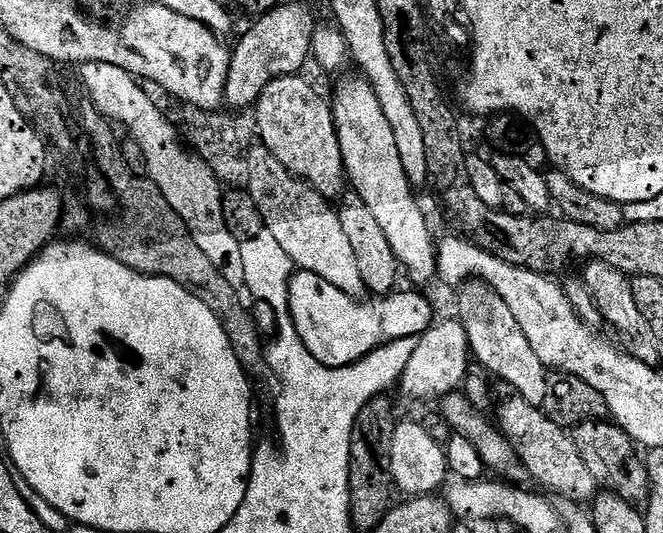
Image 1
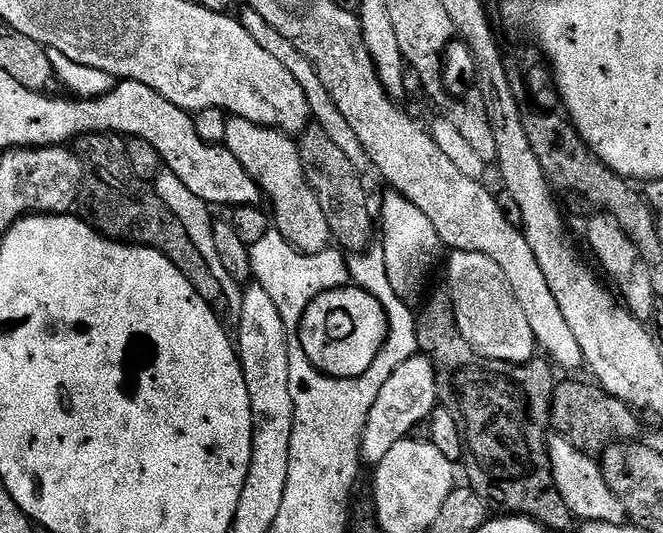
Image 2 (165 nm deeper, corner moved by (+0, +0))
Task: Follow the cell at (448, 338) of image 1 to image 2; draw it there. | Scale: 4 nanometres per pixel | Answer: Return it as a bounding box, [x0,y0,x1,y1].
[360,354,438,466]

